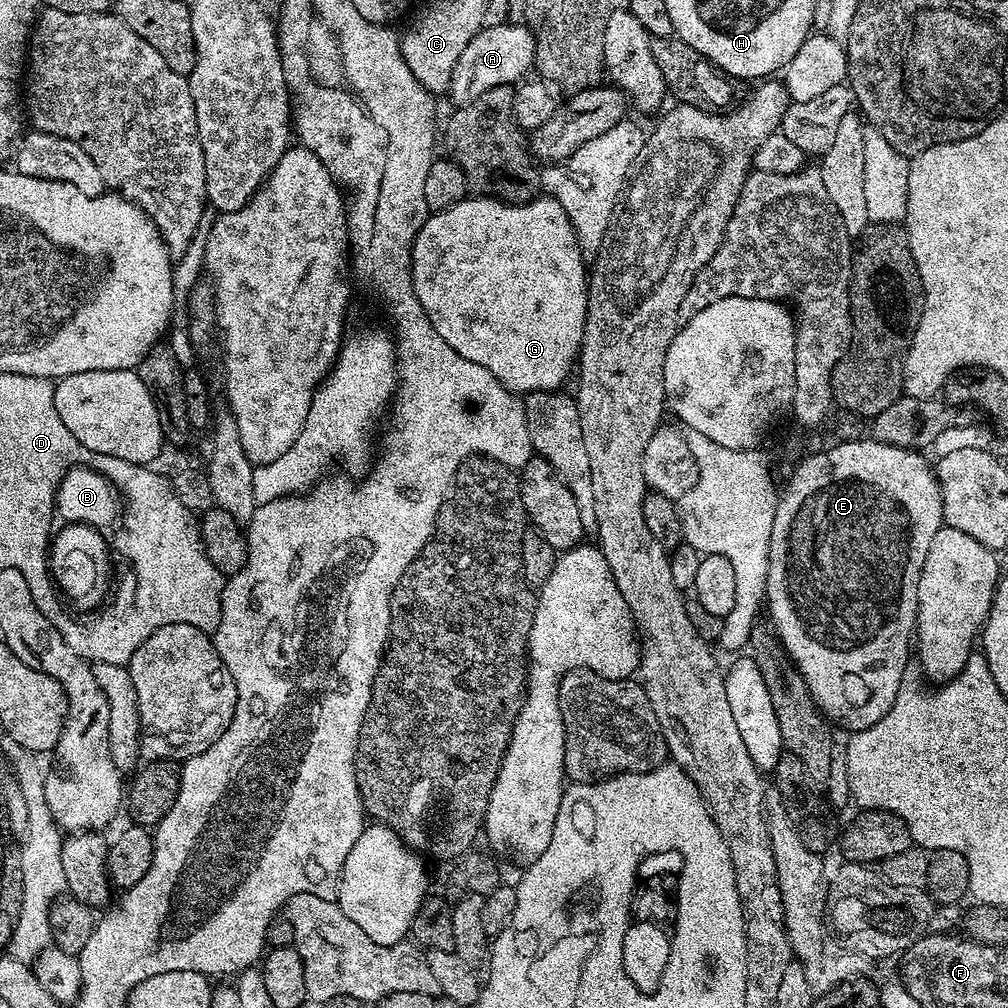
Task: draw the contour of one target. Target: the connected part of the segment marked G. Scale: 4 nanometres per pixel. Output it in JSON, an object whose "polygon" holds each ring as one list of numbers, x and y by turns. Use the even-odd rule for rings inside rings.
{"polygon":[[469,198,458,202,458,206,450,206,450,210,433,212,427,222,418,230,414,238,412,251,412,285,418,302,422,302,422,310,426,310,426,318,447,344,456,344,456,349,466,360,480,360,480,366,486,366,513,394,531,394,533,392,554,392,563,389,564,379,573,375,574,365,580,354,580,343,584,337,584,327,588,321,588,277,589,269,584,268,585,253,580,250,574,226,562,210,558,201,551,198,537,198,528,204,506,204,503,200,491,198]]}

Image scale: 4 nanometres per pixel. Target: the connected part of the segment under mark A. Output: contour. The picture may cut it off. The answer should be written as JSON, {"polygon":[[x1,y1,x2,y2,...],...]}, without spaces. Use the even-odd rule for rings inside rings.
{"polygon":[[520,22,483,27,478,34,474,34,474,38,470,38,470,46,466,46,466,50,462,50,461,56,458,57,447,95,452,96,453,105,465,104,478,98,478,94,486,94,490,86,515,85,523,81,535,62,536,39,532,36,531,28]]}

